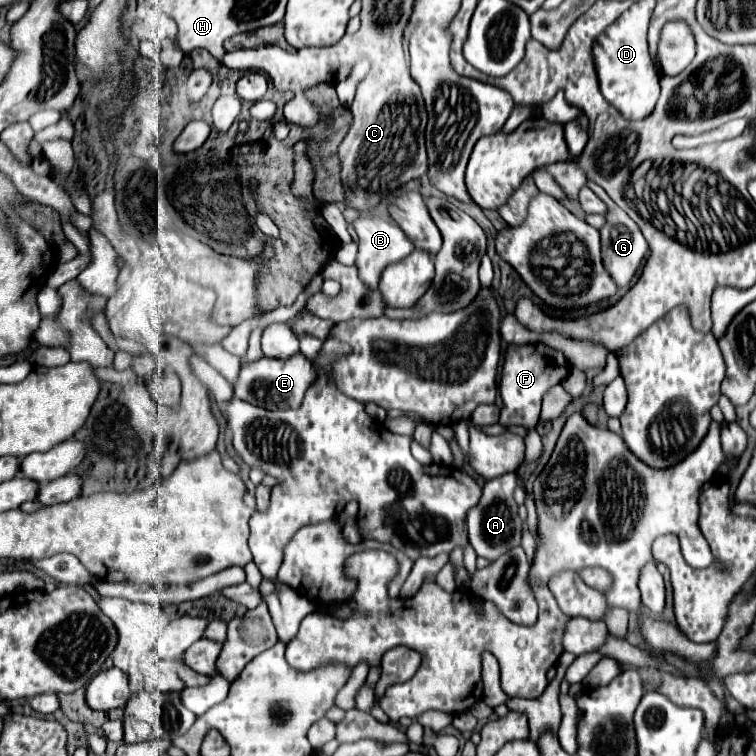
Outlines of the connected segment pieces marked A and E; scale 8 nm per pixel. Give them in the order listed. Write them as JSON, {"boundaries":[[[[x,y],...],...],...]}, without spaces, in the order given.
{"boundaries":[[[[515,473],[501,475],[499,479],[491,479],[483,485],[483,495],[475,507],[467,513],[467,531],[469,531],[469,543],[475,549],[479,557],[485,557],[489,561],[499,559],[501,555],[509,553],[511,547],[521,545],[523,537],[523,519],[519,519],[519,505],[513,497],[517,489],[517,477]]],[[[301,353],[289,359],[269,359],[243,361],[241,371],[235,383],[235,397],[247,403],[253,403],[263,409],[293,409],[301,405],[301,399],[307,387],[315,381],[315,371],[311,371],[311,361]]]]}

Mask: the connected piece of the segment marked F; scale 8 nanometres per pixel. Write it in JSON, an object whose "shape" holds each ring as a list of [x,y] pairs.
{"shape":[[[539,343],[535,345],[509,345],[503,371],[501,371],[501,383],[499,393],[503,399],[503,409],[499,423],[501,425],[523,425],[523,427],[537,427],[539,415],[541,415],[541,399],[547,393],[549,387],[555,383],[561,383],[561,379],[569,373],[567,359],[561,351],[555,351],[551,347],[543,347]]]}

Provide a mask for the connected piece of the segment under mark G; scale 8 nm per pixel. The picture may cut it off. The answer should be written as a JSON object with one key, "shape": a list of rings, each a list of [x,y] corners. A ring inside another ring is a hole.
{"shape":[[[587,181],[587,185],[591,187],[592,191],[595,191],[607,205],[609,205],[609,213],[607,213],[607,223],[601,227],[601,261],[605,265],[605,269],[609,271],[609,275],[613,277],[613,281],[617,283],[619,289],[627,289],[631,279],[635,277],[641,261],[645,259],[647,251],[649,251],[649,245],[643,237],[643,233],[639,231],[639,227],[629,219],[629,215],[625,211],[621,211],[611,199],[609,195],[605,195],[602,187]]]}

